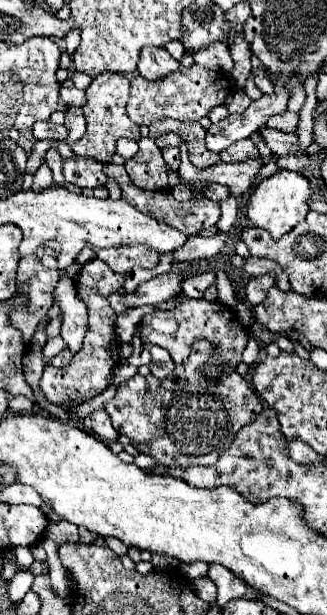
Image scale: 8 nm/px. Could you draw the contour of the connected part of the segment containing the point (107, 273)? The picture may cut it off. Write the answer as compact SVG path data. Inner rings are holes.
M98 257L88 261L76 277L78 295L88 305L88 331L84 337L84 347L80 349L80 353L74 355L74 361L72 361L72 365L68 365L68 369L56 369L52 365L46 365L44 375L38 383L38 387L42 389L42 393L46 395L46 399L50 403L64 407L72 415L76 413L76 407L68 407L66 401L70 401L70 399L88 401L94 395L98 395L100 391L104 391L108 387L108 379L110 379L112 371L120 363L118 345L116 345L118 339L114 333L116 313L108 305L108 295L114 291L120 291L122 285L124 285L124 275L108 269L108 265L104 265L104 261L100 261Z

